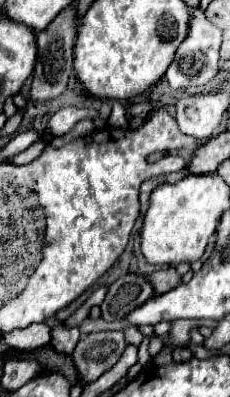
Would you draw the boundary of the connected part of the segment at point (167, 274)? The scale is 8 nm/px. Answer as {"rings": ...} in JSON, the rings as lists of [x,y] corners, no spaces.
{"rings":[[[175,267],[155,271],[155,273],[147,275],[147,279],[153,283],[153,287],[155,287],[155,295],[167,293],[167,291],[171,291],[173,287],[177,287],[177,285],[181,283],[181,277],[179,277],[179,273],[177,273]]]}

